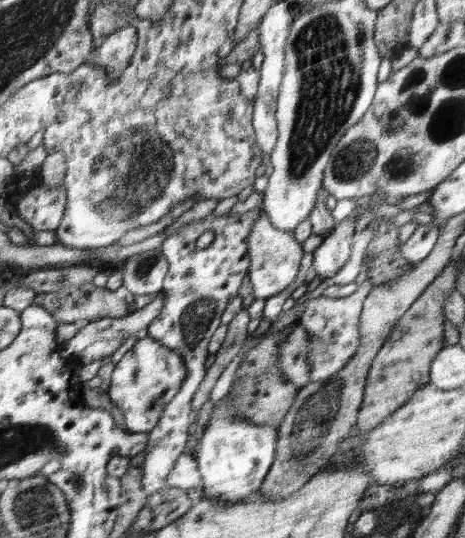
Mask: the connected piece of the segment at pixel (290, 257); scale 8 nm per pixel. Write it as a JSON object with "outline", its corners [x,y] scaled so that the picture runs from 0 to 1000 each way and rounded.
{"outline":[[[563,381],[553,387],[559,388],[559,401],[544,416],[542,433],[533,441],[540,496],[533,498],[531,517],[542,526],[546,556],[572,558],[622,533],[639,519],[654,467],[649,465],[649,452],[643,452],[624,429],[600,429],[583,418]]]}

